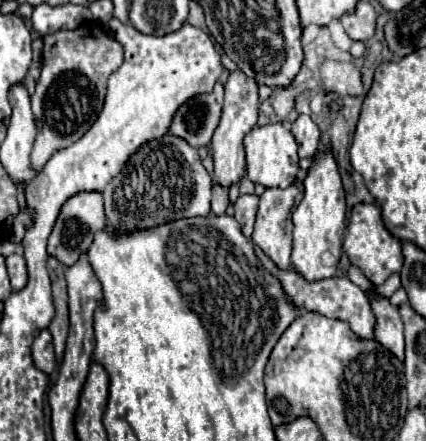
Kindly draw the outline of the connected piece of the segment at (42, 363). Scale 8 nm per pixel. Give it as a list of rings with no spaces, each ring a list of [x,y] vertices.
[[[43,330],[35,340],[33,340],[33,362],[39,370],[43,370],[45,374],[53,374],[57,370],[57,360],[53,354],[53,340],[51,340],[51,332]]]

